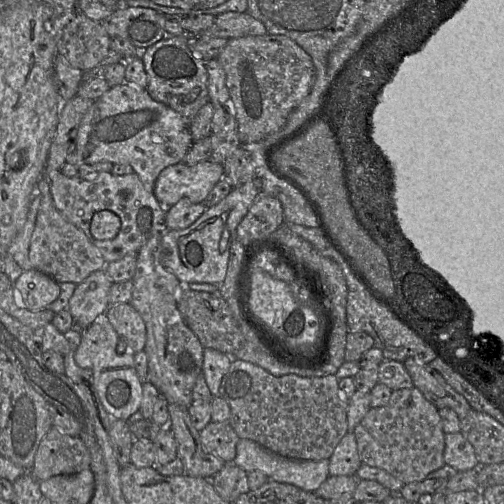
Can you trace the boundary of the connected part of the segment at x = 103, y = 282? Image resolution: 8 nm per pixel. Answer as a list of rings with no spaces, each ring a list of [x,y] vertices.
[[[102,269],[93,272],[77,285],[68,304],[75,329],[85,330],[105,314],[110,306],[112,284],[106,270]]]

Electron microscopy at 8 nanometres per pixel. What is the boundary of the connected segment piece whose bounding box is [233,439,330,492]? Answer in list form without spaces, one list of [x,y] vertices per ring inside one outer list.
[[[239,439],[233,462],[246,472],[260,471],[265,473],[269,480],[292,484],[308,492],[314,492],[330,476],[329,459],[304,460],[288,458],[265,449],[249,439]]]

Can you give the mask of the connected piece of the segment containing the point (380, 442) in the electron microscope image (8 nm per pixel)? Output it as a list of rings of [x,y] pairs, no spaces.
[[[415,387],[392,390],[388,403],[371,407],[354,435],[362,463],[381,468],[404,484],[421,482],[445,464],[445,433],[439,409]]]

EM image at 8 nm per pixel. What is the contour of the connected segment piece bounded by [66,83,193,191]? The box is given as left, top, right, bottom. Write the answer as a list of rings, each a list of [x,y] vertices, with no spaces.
[[[123,83],[94,100],[69,146],[66,162],[81,165],[98,162],[129,164],[145,189],[154,191],[163,169],[183,162],[193,144],[189,124],[178,112],[155,101],[147,89]]]

